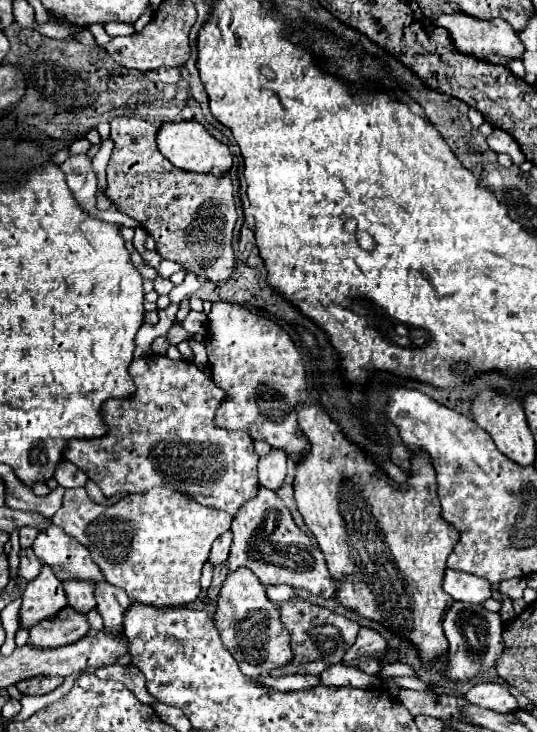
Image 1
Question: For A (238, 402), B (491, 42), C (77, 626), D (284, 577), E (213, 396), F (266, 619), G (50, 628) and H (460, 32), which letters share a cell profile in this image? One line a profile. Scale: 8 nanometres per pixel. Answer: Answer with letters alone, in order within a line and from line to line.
A
B H
C G
D
E
F

